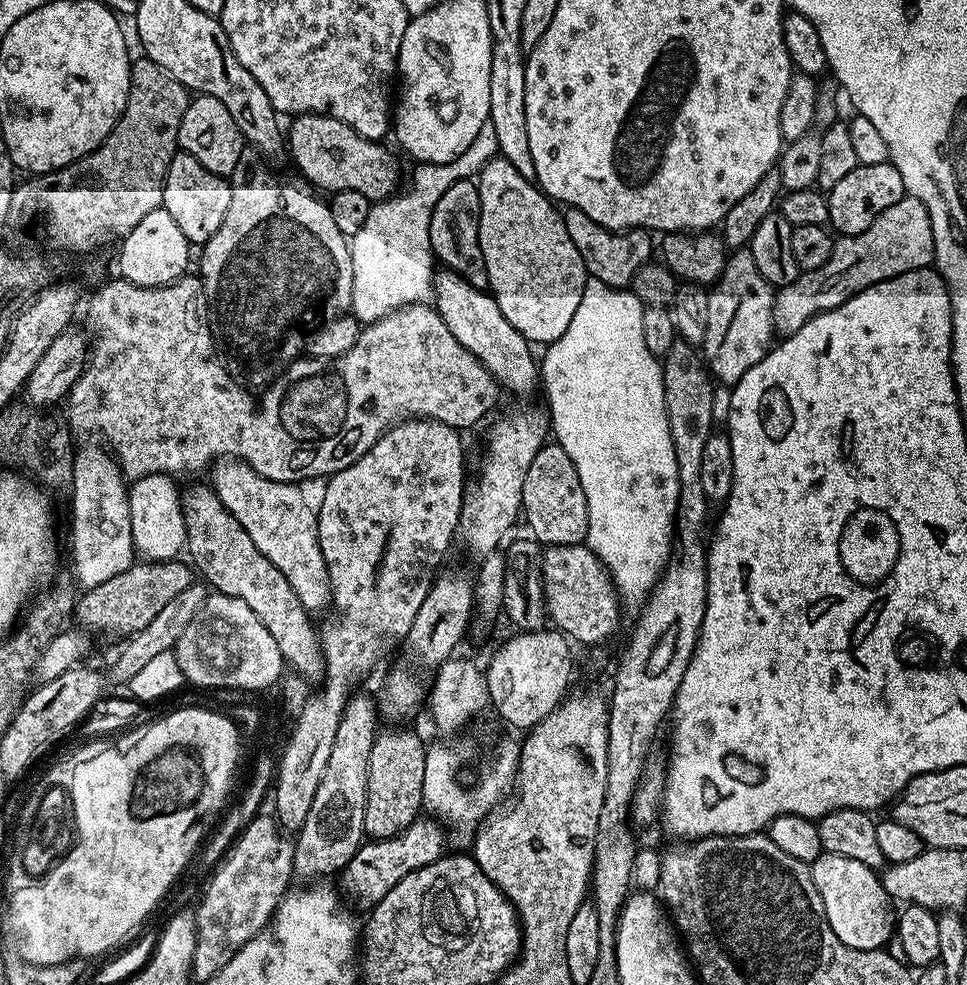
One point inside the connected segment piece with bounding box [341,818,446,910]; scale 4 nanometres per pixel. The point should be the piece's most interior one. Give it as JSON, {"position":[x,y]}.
{"position":[378,865]}

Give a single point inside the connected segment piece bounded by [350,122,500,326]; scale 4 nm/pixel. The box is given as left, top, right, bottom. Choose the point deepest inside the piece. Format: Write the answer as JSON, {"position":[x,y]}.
{"position":[392,257]}

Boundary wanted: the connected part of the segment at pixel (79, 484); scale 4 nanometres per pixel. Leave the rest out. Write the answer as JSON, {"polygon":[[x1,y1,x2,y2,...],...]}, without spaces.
{"polygon":[[84,448,75,453,72,461,72,562,76,566,76,580,81,589,94,588,102,582,130,570,137,559,136,547,132,544,132,527,130,526,129,485,120,471,120,465,111,451,100,448]]}

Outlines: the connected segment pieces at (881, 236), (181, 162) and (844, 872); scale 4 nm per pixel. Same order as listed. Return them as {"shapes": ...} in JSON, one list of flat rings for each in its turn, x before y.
{"shapes":[[[904,195,894,202,890,210,882,210,878,218,862,234,840,236,832,245,830,258,818,270,801,272,792,284,775,293,776,307,772,309,772,322,781,337,792,336,810,318,842,306,854,294,866,290,883,280,898,274,929,267,936,259,934,230,930,226,930,214,918,198]],[[177,151,166,174,162,207,170,214,170,218,174,218,174,222,178,222,178,230,182,230,189,245,202,246,214,238,214,234,218,234,218,226,222,226,222,218,226,218,226,209,230,206,231,189,231,183,225,177,215,176,193,156]],[[825,851,810,867,814,886,822,897,827,921,840,942,851,949,872,950,883,949,887,945,885,943,893,939,896,914,886,894,883,879,875,869,857,859]]]}

